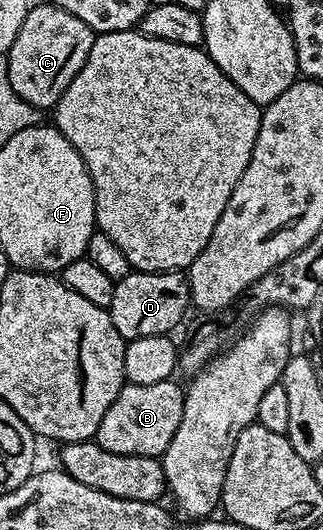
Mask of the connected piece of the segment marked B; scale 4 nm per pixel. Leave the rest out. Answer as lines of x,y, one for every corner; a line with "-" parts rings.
176,380
159,382
158,384
126,384
118,392
114,404
102,416
102,424
98,424
98,432
94,441
106,452
114,452
118,456
146,456
147,458
160,458
170,448
170,440
174,440
174,432
178,432
178,424
182,420
184,411
185,391

